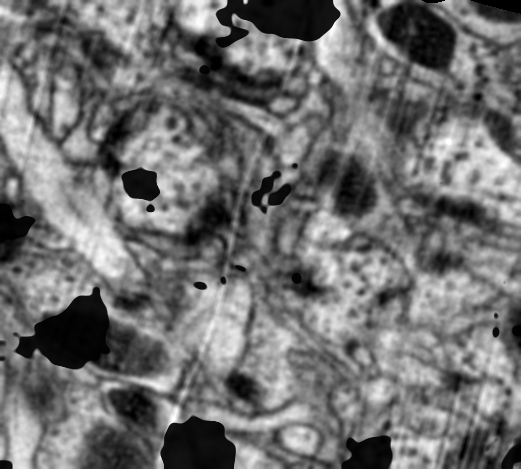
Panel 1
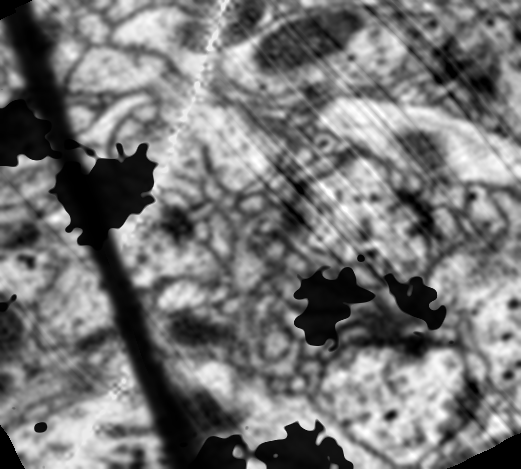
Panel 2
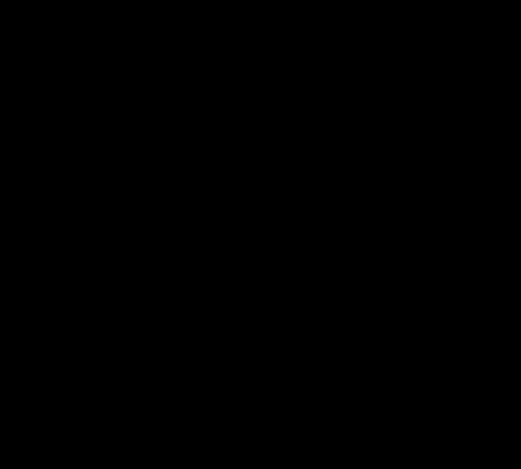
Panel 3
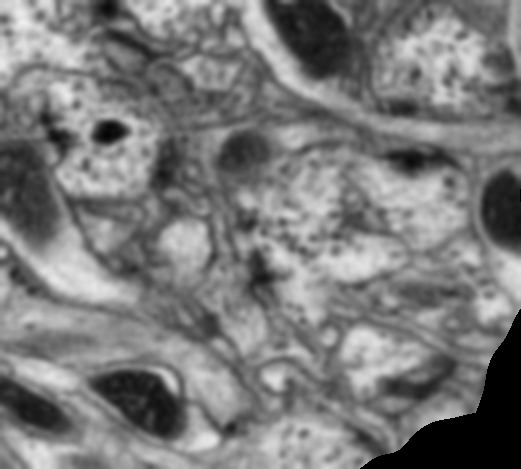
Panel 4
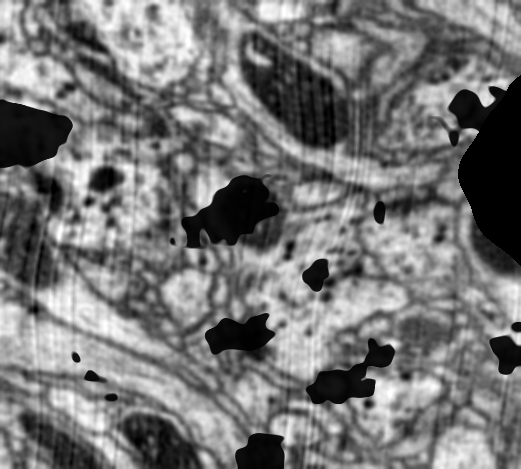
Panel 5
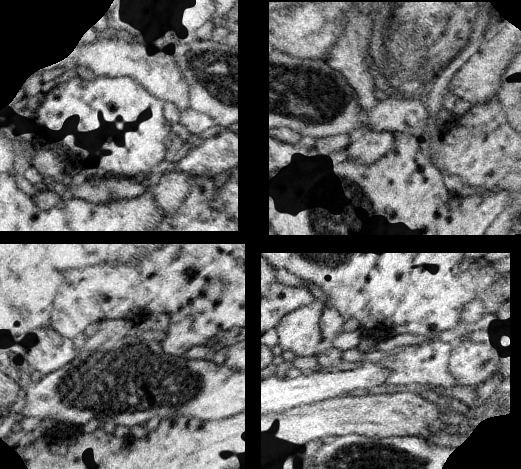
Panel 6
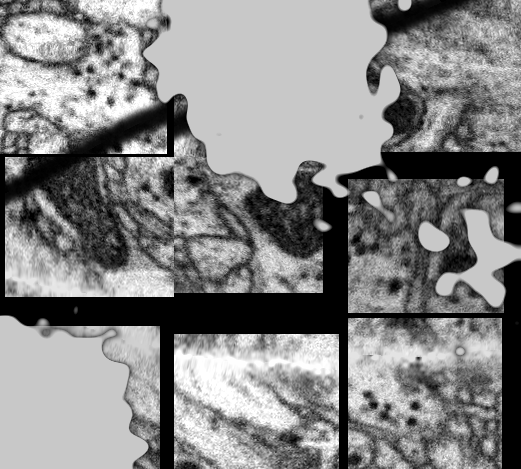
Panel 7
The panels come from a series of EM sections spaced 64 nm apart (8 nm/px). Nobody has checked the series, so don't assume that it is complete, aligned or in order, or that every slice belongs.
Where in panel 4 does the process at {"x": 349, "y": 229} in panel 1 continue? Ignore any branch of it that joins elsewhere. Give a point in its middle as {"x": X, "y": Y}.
{"x": 292, "y": 137}

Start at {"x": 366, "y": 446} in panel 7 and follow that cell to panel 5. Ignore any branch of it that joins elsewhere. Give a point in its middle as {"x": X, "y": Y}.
{"x": 294, "y": 430}

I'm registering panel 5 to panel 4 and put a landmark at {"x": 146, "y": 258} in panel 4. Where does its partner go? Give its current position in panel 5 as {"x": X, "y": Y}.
{"x": 145, "y": 306}

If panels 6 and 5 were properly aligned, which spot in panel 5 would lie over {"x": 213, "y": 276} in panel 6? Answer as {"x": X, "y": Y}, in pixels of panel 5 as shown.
{"x": 125, "y": 191}

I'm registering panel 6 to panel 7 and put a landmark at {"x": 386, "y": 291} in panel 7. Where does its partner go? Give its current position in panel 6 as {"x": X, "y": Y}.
{"x": 419, "y": 176}

